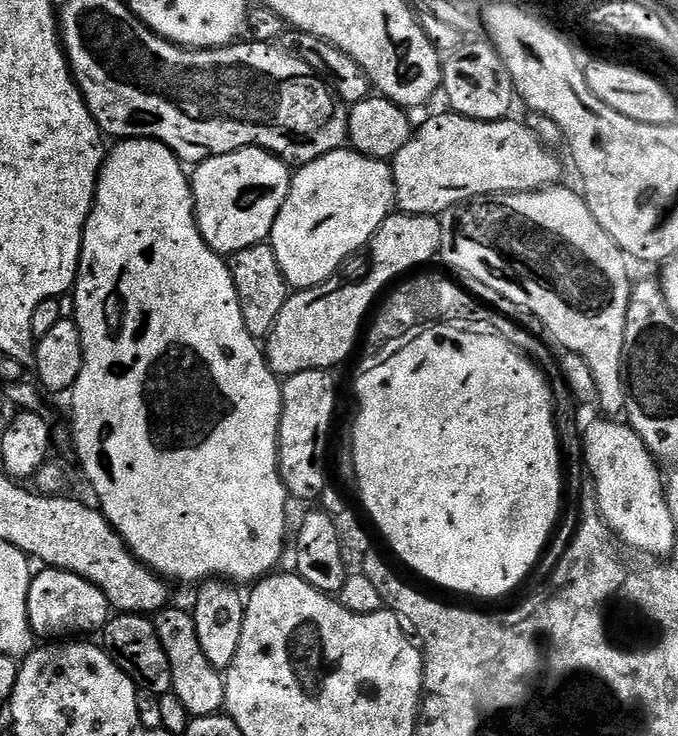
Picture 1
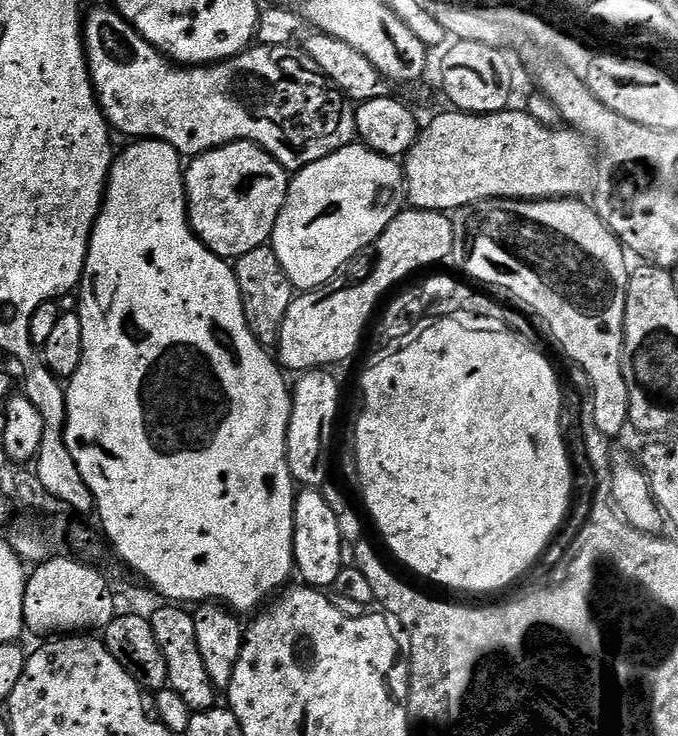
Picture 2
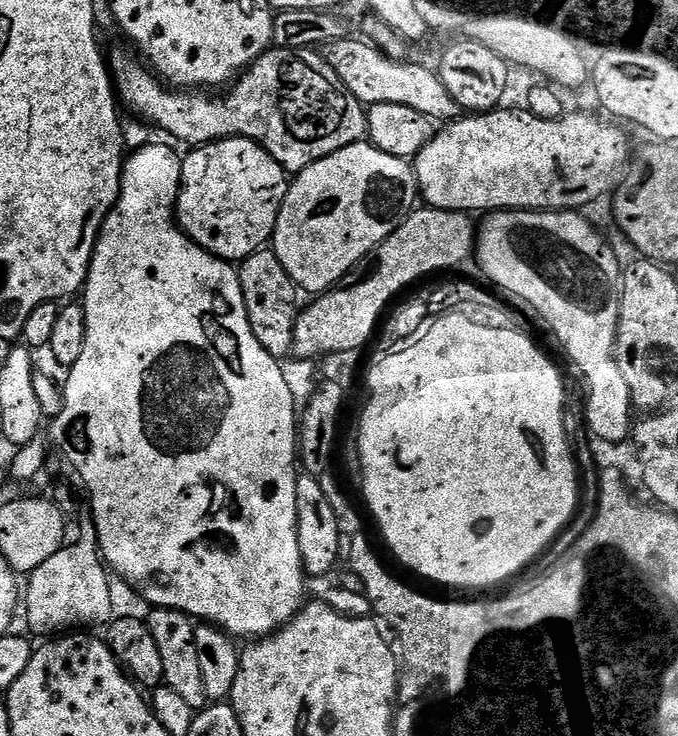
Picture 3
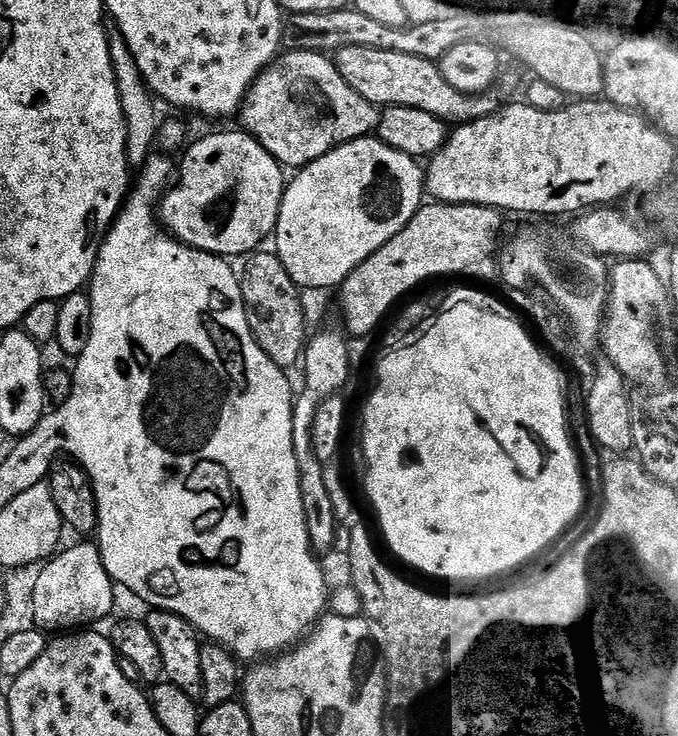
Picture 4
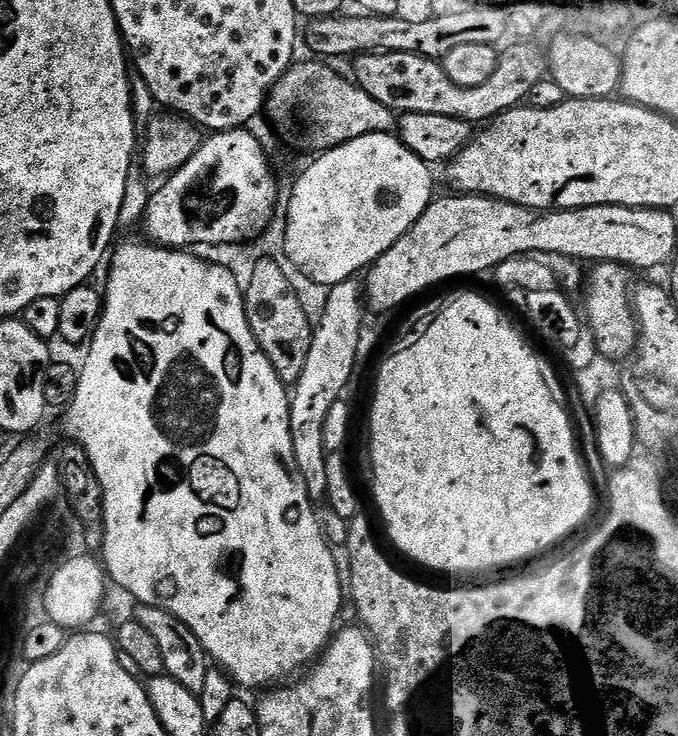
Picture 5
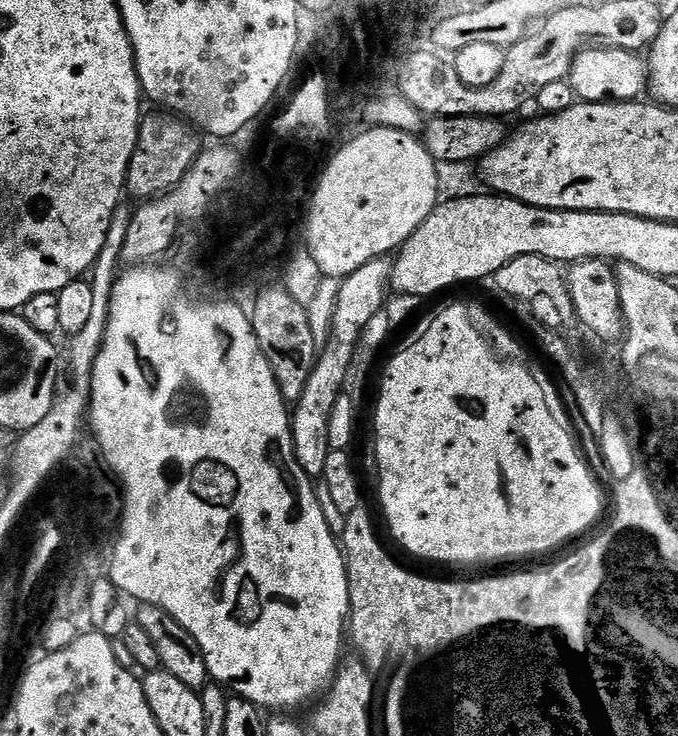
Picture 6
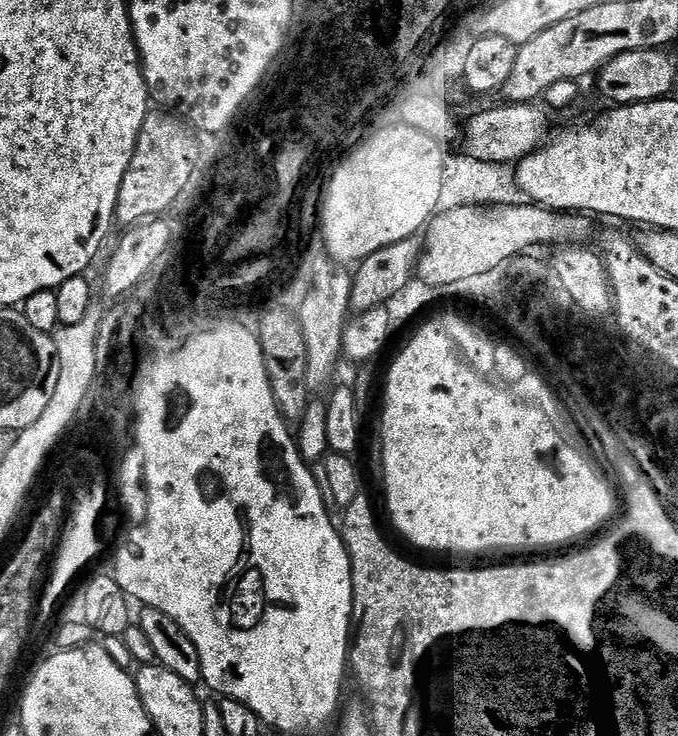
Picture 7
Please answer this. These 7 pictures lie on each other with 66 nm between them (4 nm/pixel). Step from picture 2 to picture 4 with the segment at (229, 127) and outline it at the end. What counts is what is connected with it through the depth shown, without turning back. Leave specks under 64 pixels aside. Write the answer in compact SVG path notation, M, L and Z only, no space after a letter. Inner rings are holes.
M288 50L277 56L253 82L238 120L244 123L240 123L243 131L261 143L285 169L299 170L343 144L371 137L380 127L380 113L381 109L366 102L358 90L350 90L350 82L338 74L335 63L325 53Z

